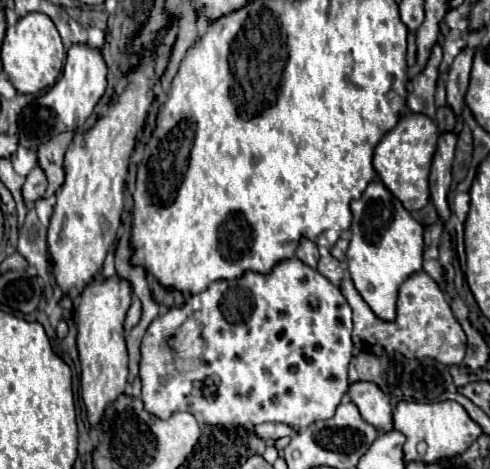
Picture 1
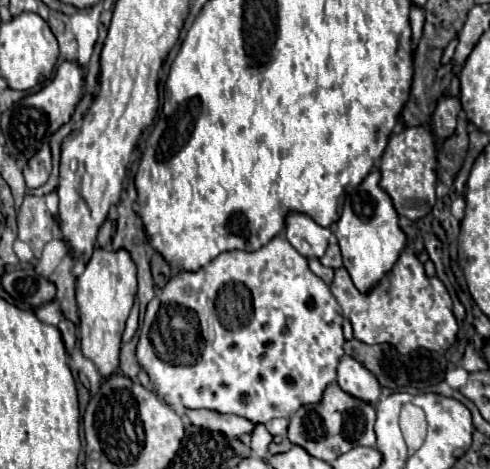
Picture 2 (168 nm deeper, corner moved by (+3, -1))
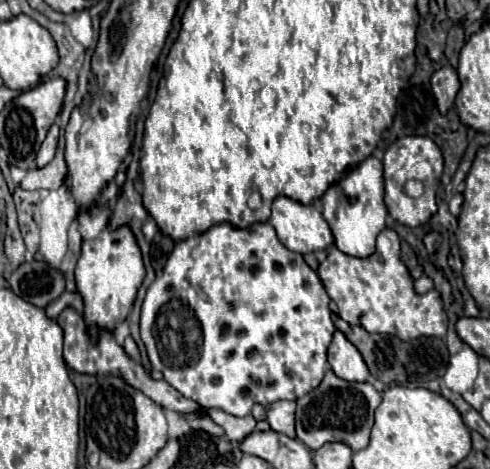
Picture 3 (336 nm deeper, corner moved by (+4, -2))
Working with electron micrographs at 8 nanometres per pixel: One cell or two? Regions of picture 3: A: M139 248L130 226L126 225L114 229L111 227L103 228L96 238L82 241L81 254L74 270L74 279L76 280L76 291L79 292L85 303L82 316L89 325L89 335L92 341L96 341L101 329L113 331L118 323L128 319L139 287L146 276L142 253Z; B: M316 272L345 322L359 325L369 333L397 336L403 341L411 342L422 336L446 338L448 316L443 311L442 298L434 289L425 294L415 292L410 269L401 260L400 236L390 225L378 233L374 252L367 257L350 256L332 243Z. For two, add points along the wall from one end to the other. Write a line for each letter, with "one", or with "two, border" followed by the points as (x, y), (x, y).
A: one
B: one

